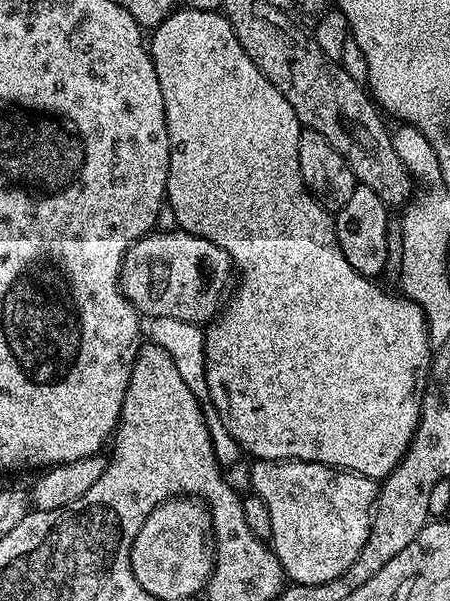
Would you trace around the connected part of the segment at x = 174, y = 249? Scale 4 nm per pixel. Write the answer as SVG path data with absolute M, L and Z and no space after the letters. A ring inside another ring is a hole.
M186 230L144 234L127 249L117 286L144 319L172 318L207 324L218 315L232 289L231 257L225 248L217 248L217 244Z

